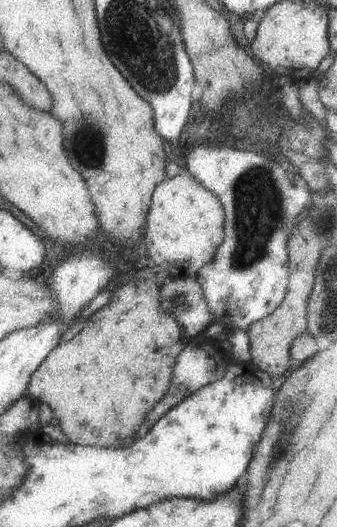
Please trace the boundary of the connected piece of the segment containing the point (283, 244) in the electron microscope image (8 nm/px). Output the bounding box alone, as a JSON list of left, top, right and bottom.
[185,140,312,332]

